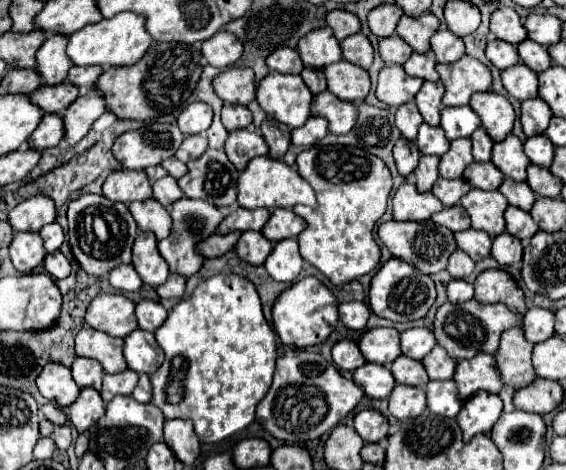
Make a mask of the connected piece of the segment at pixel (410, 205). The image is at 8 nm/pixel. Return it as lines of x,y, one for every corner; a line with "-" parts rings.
404,182
396,190
392,206
394,220
428,220
434,212
440,212
444,208
432,192
420,194
412,182

